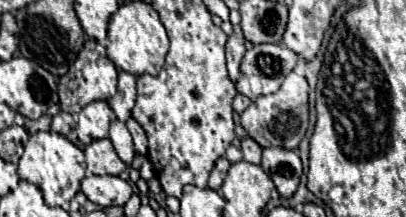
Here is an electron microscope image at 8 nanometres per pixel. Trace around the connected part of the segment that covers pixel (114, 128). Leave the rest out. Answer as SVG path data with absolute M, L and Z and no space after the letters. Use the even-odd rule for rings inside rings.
M114 121L110 125L110 141L114 143L114 149L120 155L120 159L130 165L136 151L134 151L132 137L130 137L130 133L128 133L128 129L126 129L126 125L122 121Z

